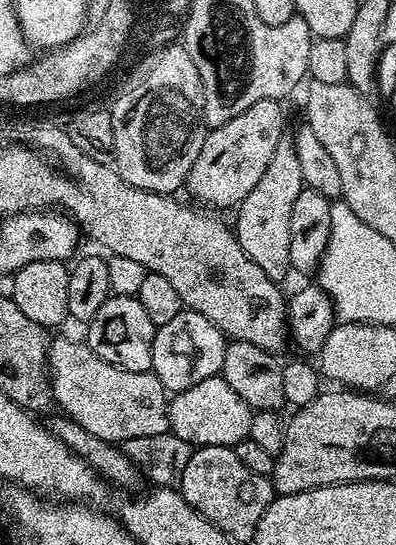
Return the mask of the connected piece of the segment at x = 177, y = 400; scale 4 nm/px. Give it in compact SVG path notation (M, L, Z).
M218 375L187 387L187 391L169 397L169 432L194 447L202 445L238 445L251 431L253 408Z

